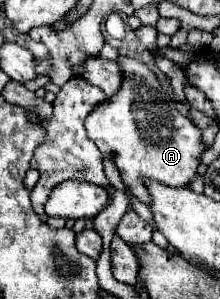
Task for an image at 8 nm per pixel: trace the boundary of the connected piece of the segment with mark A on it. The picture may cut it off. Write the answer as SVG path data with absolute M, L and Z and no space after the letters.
M120 57L118 65L122 71L122 87L90 111L84 127L96 147L118 165L120 175L132 193L142 203L150 205L150 195L140 177L150 177L170 187L188 187L196 177L204 143L200 129L188 117L178 113L174 99L164 91L148 65L132 57Z

